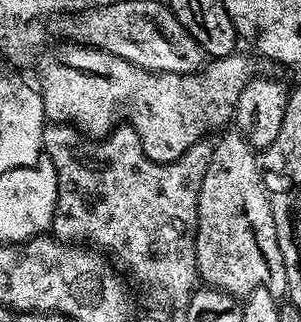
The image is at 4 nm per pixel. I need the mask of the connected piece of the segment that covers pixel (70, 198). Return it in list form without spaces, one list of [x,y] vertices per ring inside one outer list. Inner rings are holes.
[[[50,122],[42,130],[42,150],[44,155],[51,160],[52,166],[56,170],[56,182],[58,183],[58,197],[55,202],[55,212],[52,225],[52,235],[55,240],[60,240],[75,246],[89,246],[107,257],[113,258],[119,265],[126,264],[125,275],[135,280],[138,284],[143,284],[146,288],[151,288],[162,300],[171,300],[178,306],[185,306],[190,297],[196,291],[196,285],[199,283],[198,267],[195,260],[194,239],[198,233],[198,199],[200,198],[200,186],[204,182],[204,174],[208,170],[208,162],[212,158],[214,144],[209,139],[203,138],[194,144],[180,159],[174,160],[171,164],[157,164],[150,160],[144,154],[140,138],[136,130],[128,122],[122,122],[111,131],[110,135],[101,138],[91,138],[80,129],[74,127],[69,122]]]

